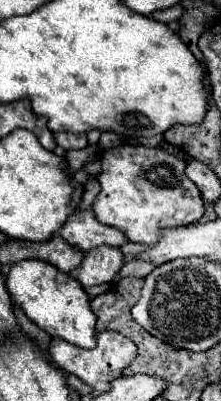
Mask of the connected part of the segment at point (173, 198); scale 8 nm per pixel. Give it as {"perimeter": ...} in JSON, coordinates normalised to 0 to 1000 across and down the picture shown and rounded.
{"perimeter":[[[538,359],[475,374],[448,434],[457,484],[421,504],[421,529],[448,554],[557,574],[593,603],[683,613],[729,594],[729,574],[855,564],[919,539],[910,479],[837,434],[846,404],[747,379],[729,364],[701,369],[719,374]]]}

